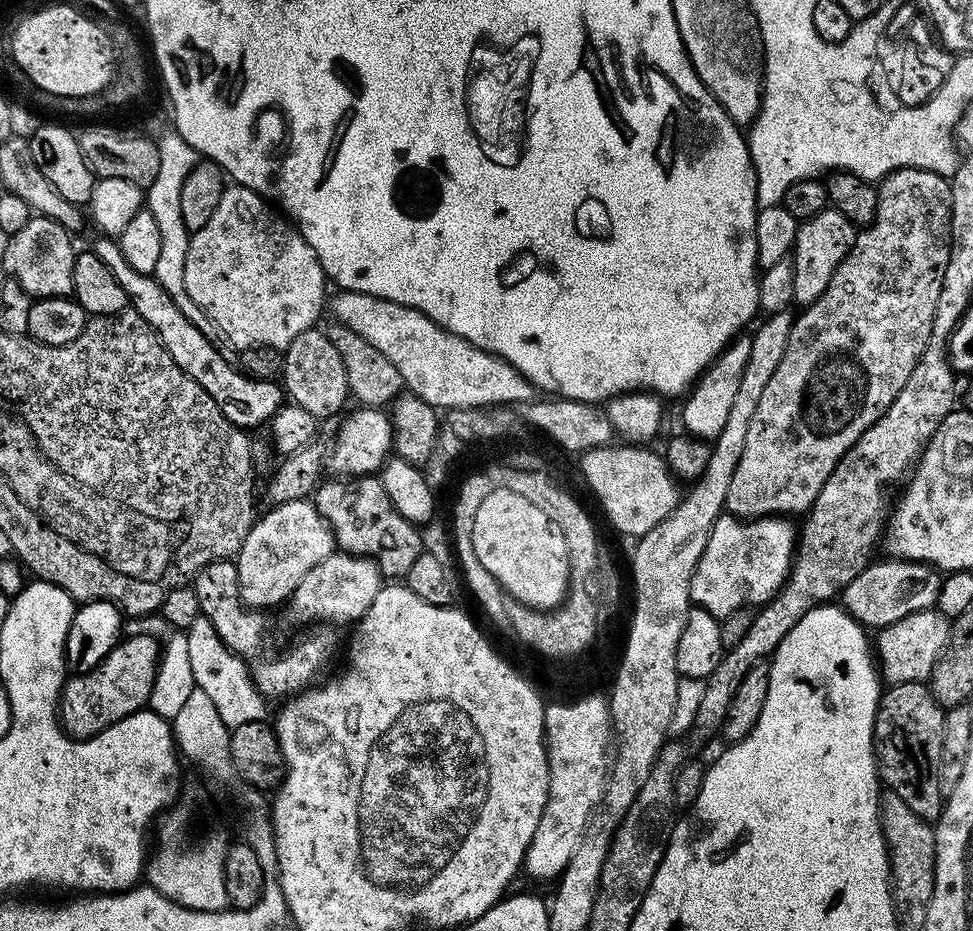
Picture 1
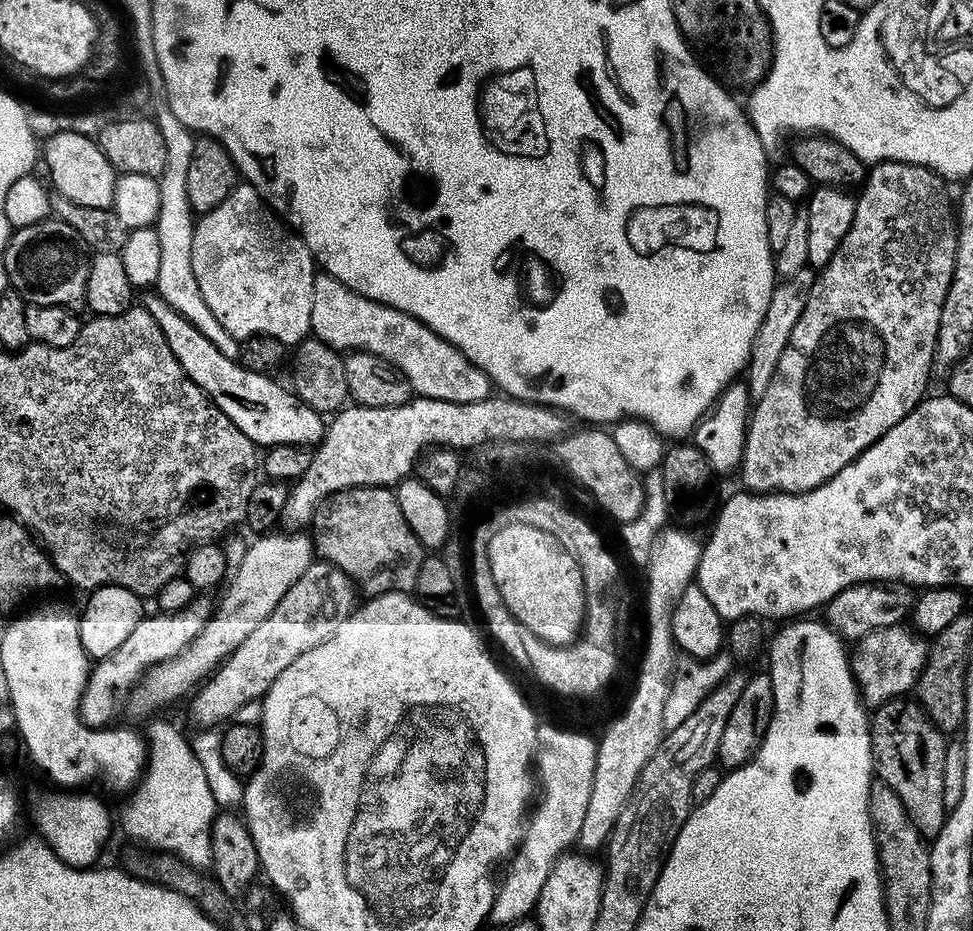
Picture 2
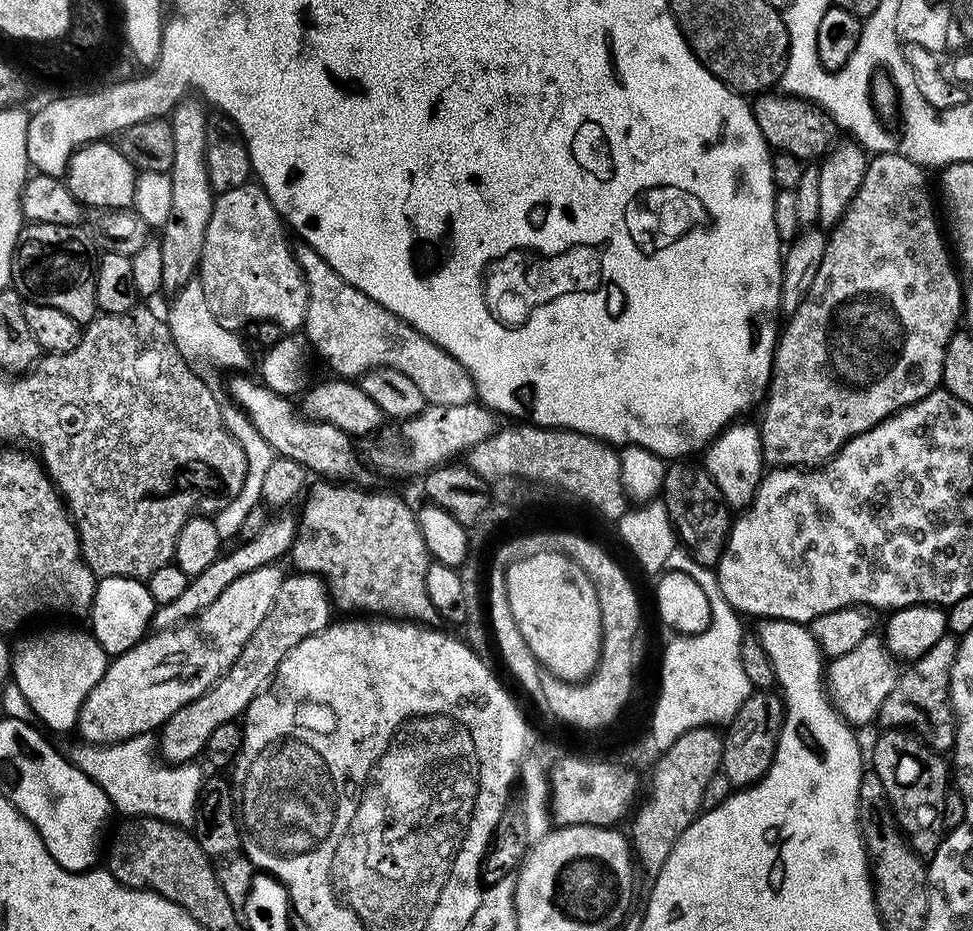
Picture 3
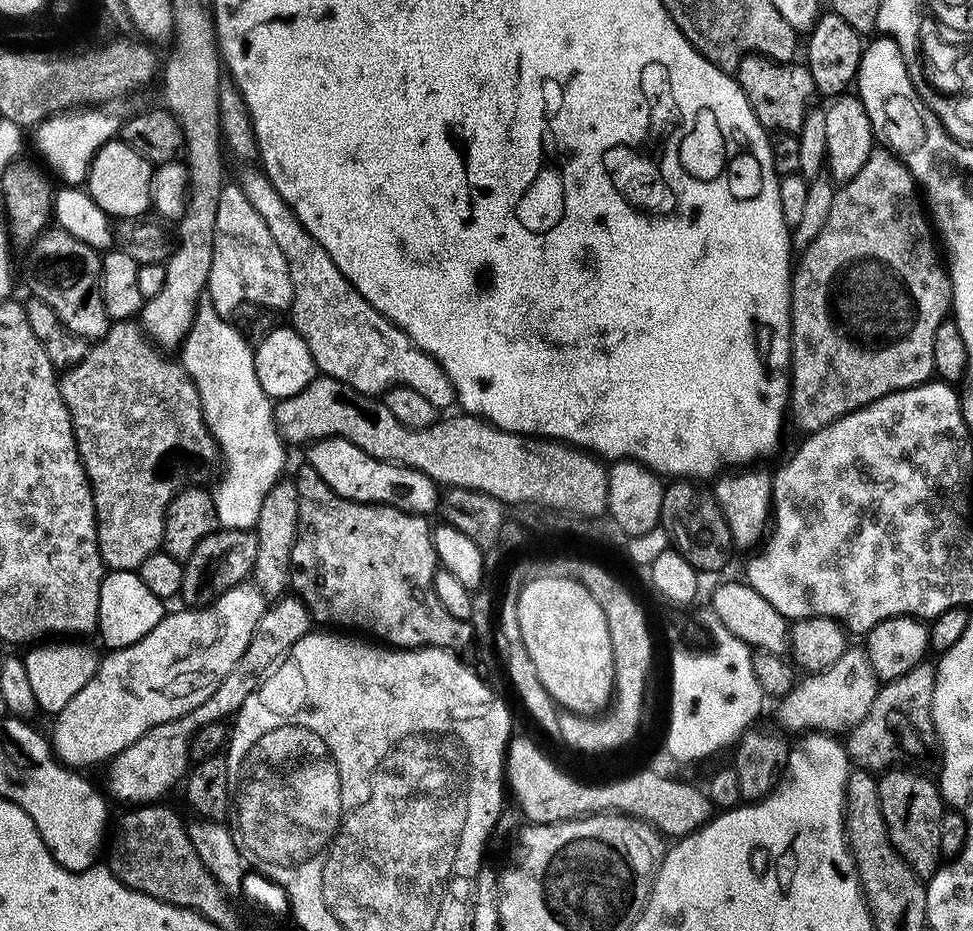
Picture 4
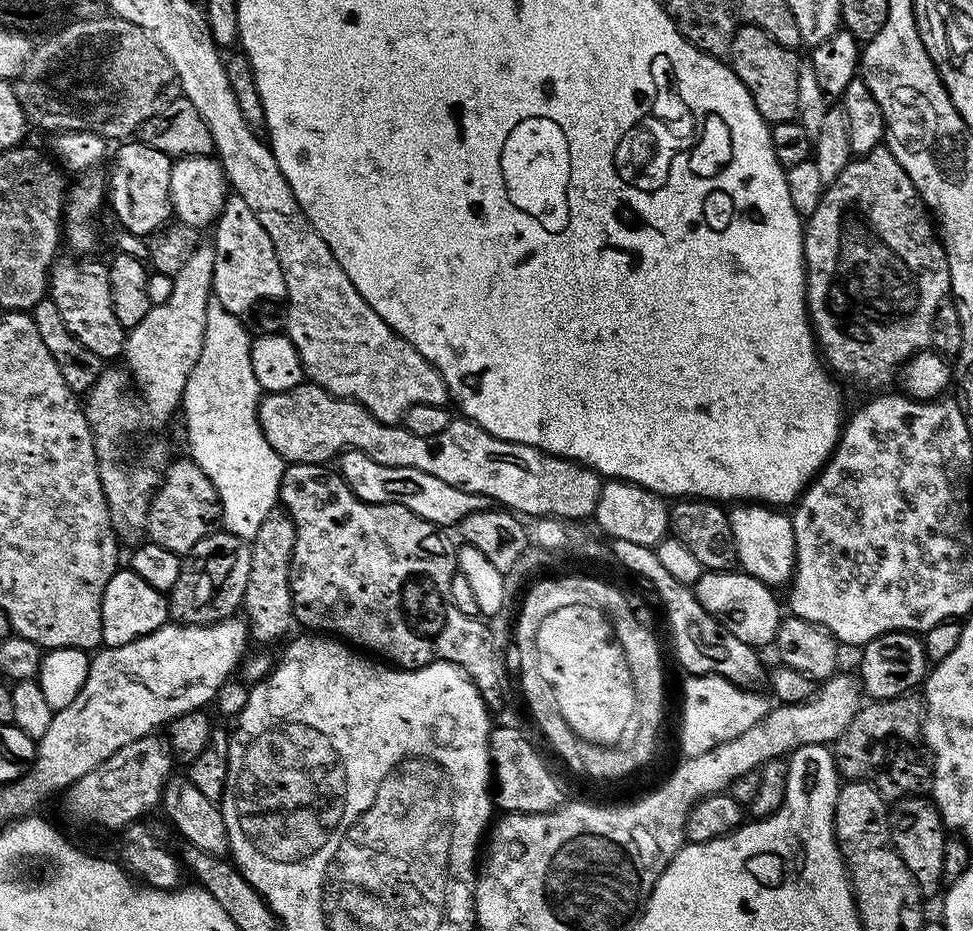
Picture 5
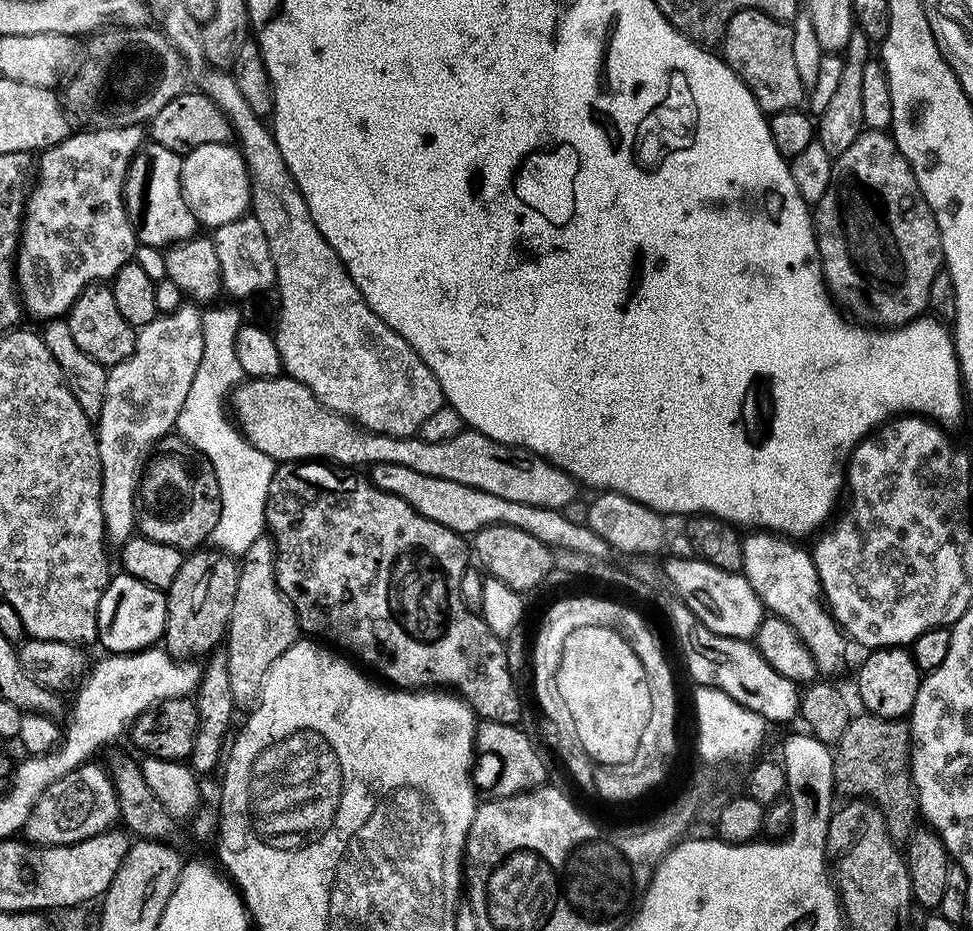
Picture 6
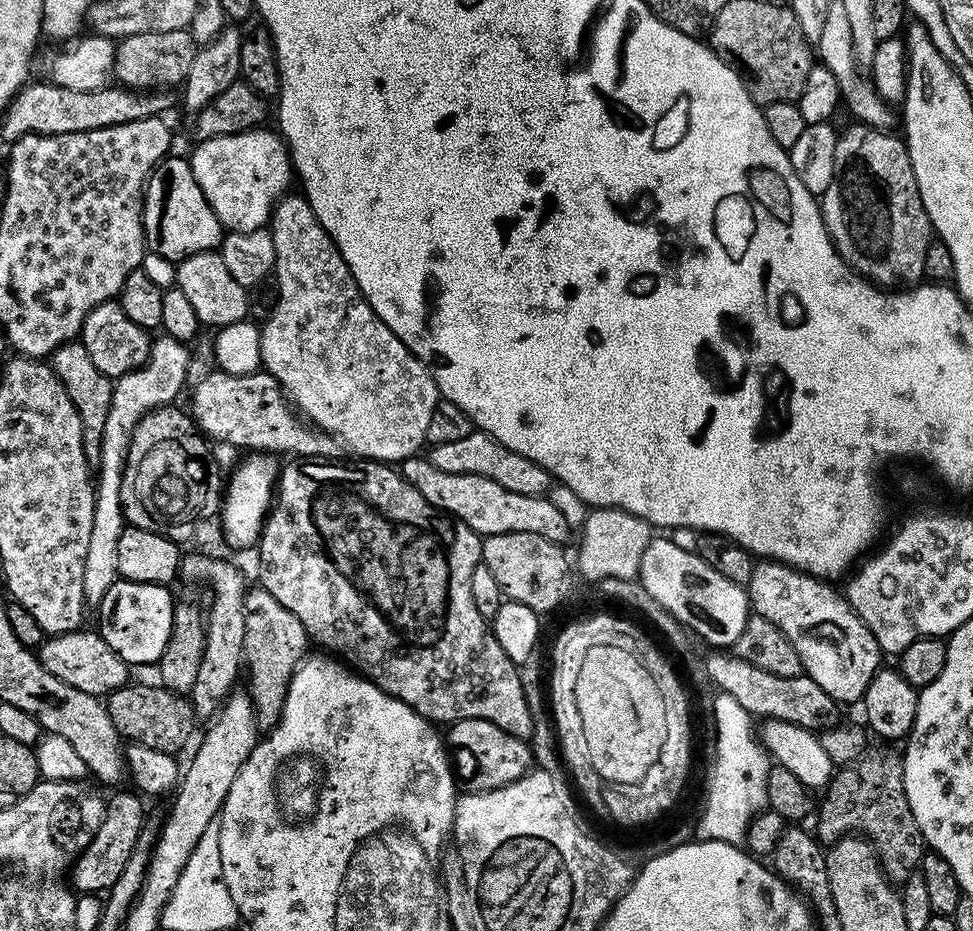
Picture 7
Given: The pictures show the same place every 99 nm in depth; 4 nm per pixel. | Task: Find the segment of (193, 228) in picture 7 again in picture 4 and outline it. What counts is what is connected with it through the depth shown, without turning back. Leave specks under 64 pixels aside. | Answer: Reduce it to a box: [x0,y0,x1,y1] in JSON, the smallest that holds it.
[86,138,153,221]

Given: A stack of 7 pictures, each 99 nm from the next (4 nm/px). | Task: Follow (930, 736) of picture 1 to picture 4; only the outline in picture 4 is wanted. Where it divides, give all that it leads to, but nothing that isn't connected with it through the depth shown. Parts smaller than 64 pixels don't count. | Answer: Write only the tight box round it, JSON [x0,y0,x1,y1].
[878,766,946,882]

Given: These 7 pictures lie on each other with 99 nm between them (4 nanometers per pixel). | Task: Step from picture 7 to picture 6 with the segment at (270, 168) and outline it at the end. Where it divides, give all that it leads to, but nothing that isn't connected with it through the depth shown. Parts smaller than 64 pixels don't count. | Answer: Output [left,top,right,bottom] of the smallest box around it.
[180,144,252,230]

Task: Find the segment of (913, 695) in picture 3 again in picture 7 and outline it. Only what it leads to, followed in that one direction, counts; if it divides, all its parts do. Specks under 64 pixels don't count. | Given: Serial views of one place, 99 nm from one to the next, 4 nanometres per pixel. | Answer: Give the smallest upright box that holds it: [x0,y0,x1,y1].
[814,752,922,882]

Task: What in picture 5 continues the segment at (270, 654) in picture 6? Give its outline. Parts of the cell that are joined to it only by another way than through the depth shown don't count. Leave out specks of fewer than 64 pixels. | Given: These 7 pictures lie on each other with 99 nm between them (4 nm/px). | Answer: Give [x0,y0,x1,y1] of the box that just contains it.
[242,510,296,646]

